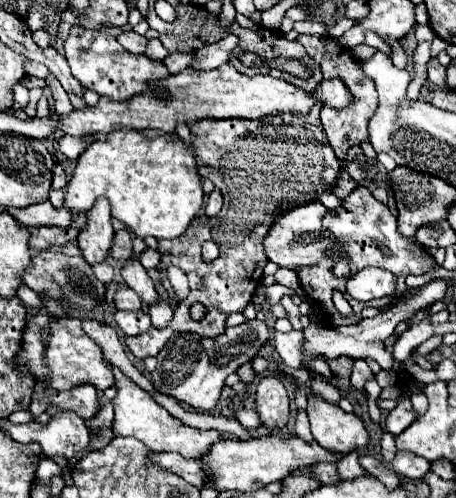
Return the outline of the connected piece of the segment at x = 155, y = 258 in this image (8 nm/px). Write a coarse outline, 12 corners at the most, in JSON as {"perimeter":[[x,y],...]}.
{"perimeter":[[146,248],[140,262],[146,270],[158,268],[160,252]]}

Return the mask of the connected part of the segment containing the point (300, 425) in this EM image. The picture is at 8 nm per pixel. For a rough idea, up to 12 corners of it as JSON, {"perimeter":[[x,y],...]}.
{"perimeter":[[298,412],[296,434],[312,444],[314,436],[310,434],[310,424],[306,412]]}

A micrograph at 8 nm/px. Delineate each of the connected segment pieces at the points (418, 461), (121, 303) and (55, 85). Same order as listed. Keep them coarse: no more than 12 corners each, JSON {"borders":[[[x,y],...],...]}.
{"borders":[[[398,452],[392,468],[398,476],[422,478],[430,462],[412,452]],[[130,288],[118,290],[114,304],[124,312],[140,312],[142,302]],[[52,74],[46,84],[54,94],[54,110],[70,114],[74,110],[68,94]]]}

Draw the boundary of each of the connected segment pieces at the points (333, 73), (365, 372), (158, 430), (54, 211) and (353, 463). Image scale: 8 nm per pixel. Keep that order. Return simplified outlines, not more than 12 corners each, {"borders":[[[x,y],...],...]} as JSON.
{"borders":[[[298,36],[324,78],[342,78],[354,102],[324,106],[336,156],[368,140],[378,106],[374,82],[328,36]],[[364,360],[354,362],[352,386],[366,394],[366,380],[374,372]],[[120,368],[112,430],[152,452],[200,458],[216,430],[182,424]],[[50,202],[11,208],[24,226],[70,226],[72,214]],[[354,452],[338,462],[342,480],[354,480],[358,476],[370,476],[362,470]]]}

